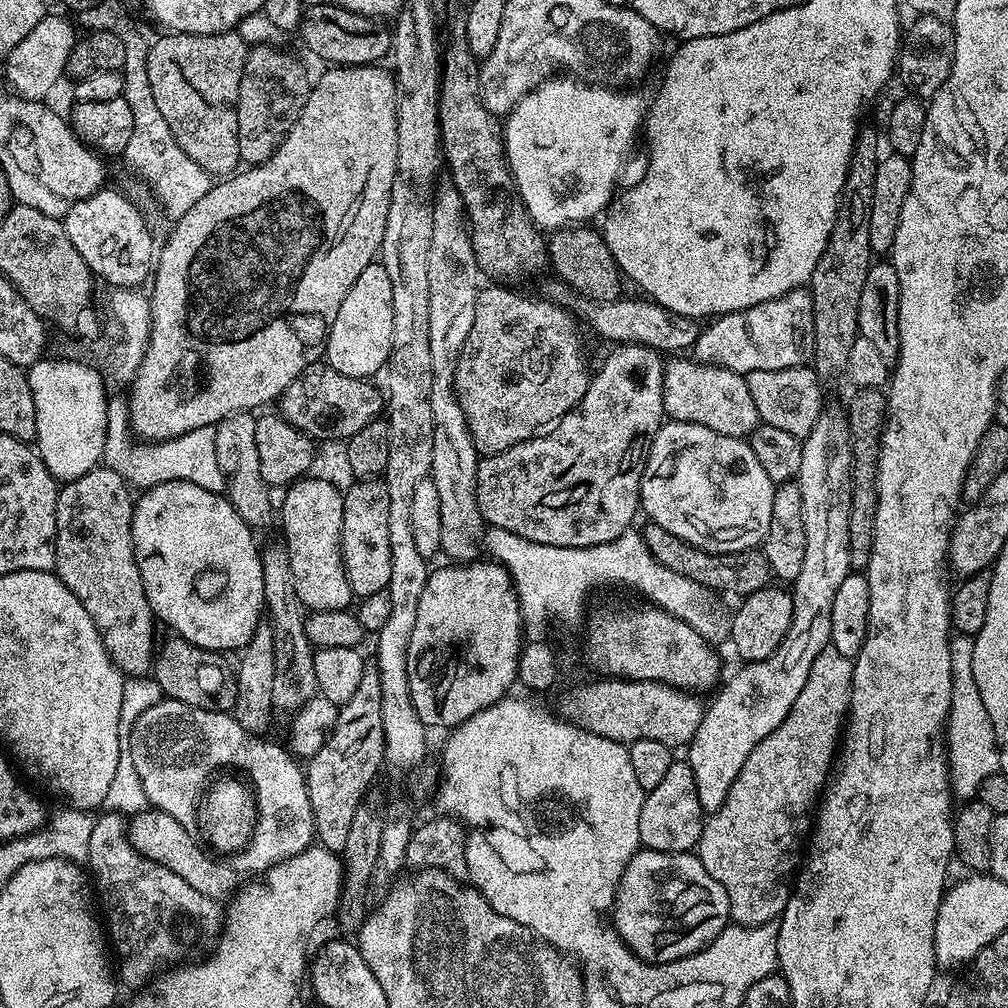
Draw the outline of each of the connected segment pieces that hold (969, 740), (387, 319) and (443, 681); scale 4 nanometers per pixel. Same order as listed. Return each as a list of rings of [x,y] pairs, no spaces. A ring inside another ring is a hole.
[[[959,634],[951,637],[952,641],[952,709],[948,715],[946,725],[946,759],[948,761],[948,775],[952,785],[952,791],[957,797],[972,798],[977,795],[982,786],[982,782],[986,782],[986,778],[990,778],[990,774],[1000,771],[1000,751],[996,745],[996,735],[994,734],[994,722],[990,722],[990,714],[986,714],[986,706],[982,706],[982,694],[978,694],[978,685],[974,682],[974,639],[970,636],[962,636]]]
[[[374,262],[358,274],[358,282],[350,286],[350,294],[338,309],[338,318],[328,331],[328,343],[324,345],[326,363],[338,374],[372,378],[376,371],[388,363],[394,338],[394,306],[392,279],[388,268],[382,262]]]
[[[477,559],[475,562],[452,562],[447,566],[449,568],[440,568],[429,571],[426,590],[422,590],[422,599],[418,602],[418,622],[414,622],[414,634],[410,634],[410,646],[408,647],[408,657],[406,666],[408,667],[408,681],[410,682],[410,698],[414,702],[414,710],[418,710],[418,718],[429,729],[444,728],[451,730],[465,724],[471,716],[486,710],[491,704],[497,704],[509,695],[511,684],[517,683],[516,671],[520,665],[520,649],[524,636],[525,617],[520,611],[520,599],[516,593],[516,587],[512,584],[512,576],[504,565],[499,562],[493,562],[491,559]]]

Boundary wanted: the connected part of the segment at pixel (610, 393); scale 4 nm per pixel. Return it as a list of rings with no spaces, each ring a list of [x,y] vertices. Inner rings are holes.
[[[618,344],[611,349],[613,352],[600,364],[600,369],[595,369],[594,375],[588,381],[586,394],[574,408],[557,420],[543,434],[537,434],[531,440],[522,442],[505,452],[499,452],[493,456],[485,456],[480,460],[478,474],[476,475],[476,497],[478,498],[478,510],[482,514],[485,525],[502,530],[510,530],[512,534],[518,534],[530,542],[538,542],[546,546],[562,546],[563,548],[589,548],[610,542],[618,538],[623,532],[633,527],[632,519],[636,512],[641,511],[640,483],[644,467],[648,461],[648,451],[652,445],[652,439],[658,434],[660,425],[665,423],[666,415],[663,406],[663,382],[665,371],[665,357],[649,344]]]

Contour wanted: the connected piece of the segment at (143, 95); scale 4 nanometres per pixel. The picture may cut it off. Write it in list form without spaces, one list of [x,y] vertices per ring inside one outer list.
[[[138,32],[124,34],[122,39],[124,41],[123,97],[130,103],[135,122],[122,158],[152,188],[170,219],[177,220],[209,192],[212,176],[178,146],[173,138],[173,132],[166,126],[161,111],[157,109],[148,72],[148,41],[146,42]]]

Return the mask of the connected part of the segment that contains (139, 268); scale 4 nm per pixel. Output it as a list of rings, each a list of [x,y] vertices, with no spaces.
[[[105,186],[90,198],[82,198],[70,206],[62,223],[74,250],[82,254],[93,277],[109,280],[112,286],[136,288],[154,272],[154,244],[144,216],[111,186]]]

